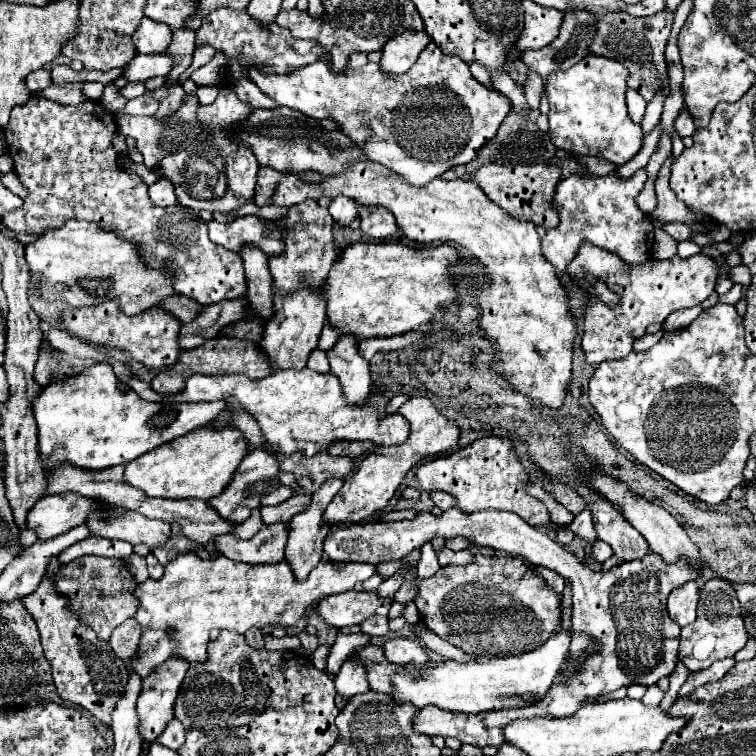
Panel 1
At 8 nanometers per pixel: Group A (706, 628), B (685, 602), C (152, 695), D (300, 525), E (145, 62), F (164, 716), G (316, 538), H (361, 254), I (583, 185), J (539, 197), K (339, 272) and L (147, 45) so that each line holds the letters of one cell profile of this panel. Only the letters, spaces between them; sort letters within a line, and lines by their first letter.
A
B
C F
D G
E
H K
I
J
L

